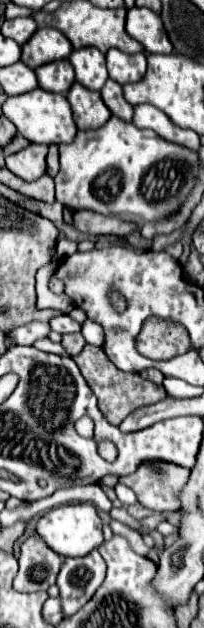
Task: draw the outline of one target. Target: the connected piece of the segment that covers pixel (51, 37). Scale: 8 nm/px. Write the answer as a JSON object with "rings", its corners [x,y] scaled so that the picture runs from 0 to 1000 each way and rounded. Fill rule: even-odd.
{"rings":[[[196,45],[167,51],[167,57],[108,73],[108,99],[137,102],[137,108],[186,108],[206,102],[314,96],[353,83],[353,70],[304,57],[304,51],[265,45]]]}

